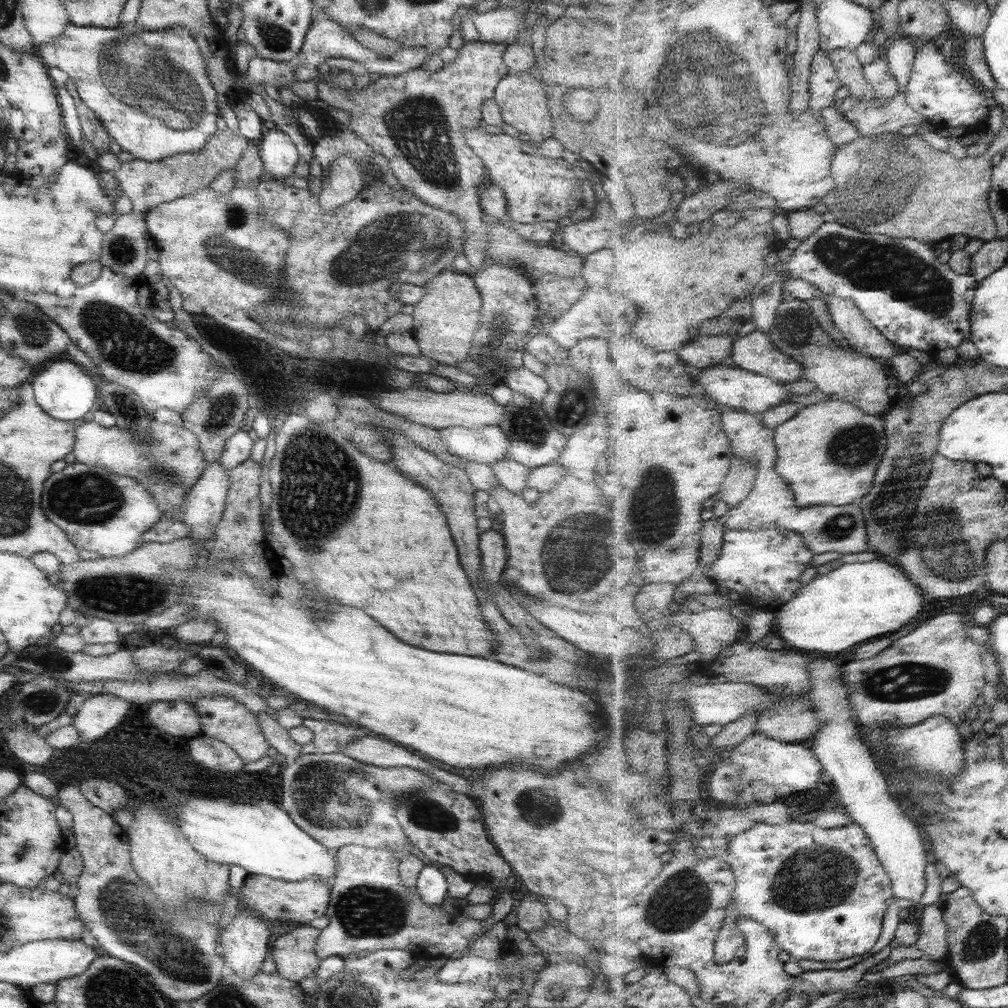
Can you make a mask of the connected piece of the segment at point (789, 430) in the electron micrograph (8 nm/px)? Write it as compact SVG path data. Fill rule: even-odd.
M829 399L827 401L800 407L791 419L773 428L777 446L777 467L781 478L795 493L797 506L846 506L858 503L871 492L881 460L888 450L888 436L884 419L869 414L856 404Z

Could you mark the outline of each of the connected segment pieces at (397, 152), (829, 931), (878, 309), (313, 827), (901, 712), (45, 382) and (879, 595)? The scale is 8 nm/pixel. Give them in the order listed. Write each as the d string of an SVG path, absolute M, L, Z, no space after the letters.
M480 41L467 42L457 49L456 57L451 62L445 62L443 67L437 71L430 72L417 67L416 69L411 69L401 74L377 78L377 80L369 83L359 91L339 88L331 85L329 82L325 83L325 81L322 80L317 80L316 82L317 100L325 104L327 108L336 108L349 114L349 118L351 118L349 120L349 130L354 132L361 138L361 140L371 146L374 155L381 154L383 158L386 158L388 166L391 169L391 174L399 181L399 184L403 189L409 191L415 198L420 199L420 201L424 202L427 206L431 206L437 210L447 211L449 214L458 218L458 222L460 222L460 225L462 226L462 232L464 232L464 239L462 240L463 255L464 258L468 260L470 270L466 274L469 274L469 276L472 276L477 269L480 269L485 260L483 256L483 251L485 251L486 245L486 234L483 230L483 217L485 214L481 210L479 204L479 191L487 183L487 176L481 159L476 156L469 146L466 145L464 130L482 125L480 120L481 105L483 105L485 101L494 97L495 85L499 82L500 78L503 78L503 76L509 72L503 64L502 54L505 47L510 44L511 43L499 43L499 45L494 45L481 43Z
M791 820L777 826L759 822L730 839L725 861L733 867L737 884L727 908L728 918L716 941L717 963L731 963L747 954L745 936L737 928L737 920L741 916L765 925L773 935L773 940L798 964L801 960L835 962L861 957L880 941L887 908L897 900L892 878L878 857L872 839L857 823L841 828L819 828L811 822L803 824Z
M826 222L799 248L792 251L792 257L786 263L778 260L769 269L781 273L788 270L791 277L811 282L825 294L852 298L857 308L889 340L905 348L934 352L959 348L965 340L970 340L972 308L979 285L973 274L959 274L948 262L941 262L937 256L938 252L933 244L921 242L917 238L899 239L883 234L865 234L839 222Z
M341 752L331 754L311 753L299 755L290 763L284 763L280 771L281 790L283 790L283 792L281 792L281 808L285 810L285 812L291 817L291 820L297 826L301 827L301 830L304 830L311 838L316 839L316 841L319 842L321 846L324 846L327 850L331 850L332 852L343 845L361 845L370 849L380 849L385 847L386 849L393 851L398 860L404 854L409 853L407 846L409 846L410 842L405 838L401 827L397 824L394 811L396 800L403 795L405 795L406 798L413 796L419 789L422 789L423 787L430 787L433 785L439 785L440 787L443 787L442 784L436 780L436 778L432 778L432 776L425 774L422 770L413 770L412 768L405 768L404 766L400 766L399 768L383 768L379 766L371 766L370 764L359 762L357 759L349 758L347 755Z
M947 612L925 621L873 658L845 662L841 678L848 688L848 699L858 724L865 728L887 723L911 726L922 724L933 716L945 716L955 725L961 724L966 720L967 710L976 704L987 686L981 651L982 646L966 633L963 615Z
M53 360L38 367L33 377L29 380L34 401L51 418L63 422L79 420L97 406L96 378L84 370L77 363L70 360Z
M881 558L855 562L817 575L802 586L797 596L775 611L776 630L785 647L799 652L843 652L855 644L897 632L911 624L925 608L920 587L908 575Z

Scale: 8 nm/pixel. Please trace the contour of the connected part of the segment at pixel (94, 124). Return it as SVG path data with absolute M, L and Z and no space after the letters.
M67 77L67 82L65 82L62 87L73 100L75 112L77 112L78 118L80 119L80 126L82 127L81 134L83 138L91 144L91 148L98 154L108 152L110 138L107 136L99 120L95 118L95 115L89 111L83 102L81 102L75 88L75 82L69 80L69 77Z

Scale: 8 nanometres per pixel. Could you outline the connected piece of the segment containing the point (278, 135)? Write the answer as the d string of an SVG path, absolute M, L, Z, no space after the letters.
M277 128L269 129L263 131L257 145L264 173L268 172L277 178L293 174L300 157L287 135Z

